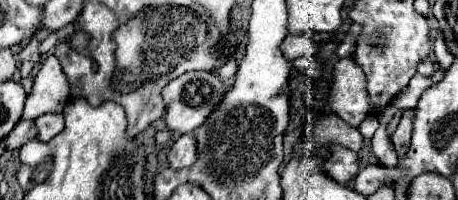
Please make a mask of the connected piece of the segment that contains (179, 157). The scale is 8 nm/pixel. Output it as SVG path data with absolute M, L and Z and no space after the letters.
M181 135L175 145L171 147L171 151L167 153L167 161L171 169L183 169L189 167L195 161L197 153L195 153L195 139L193 135Z

